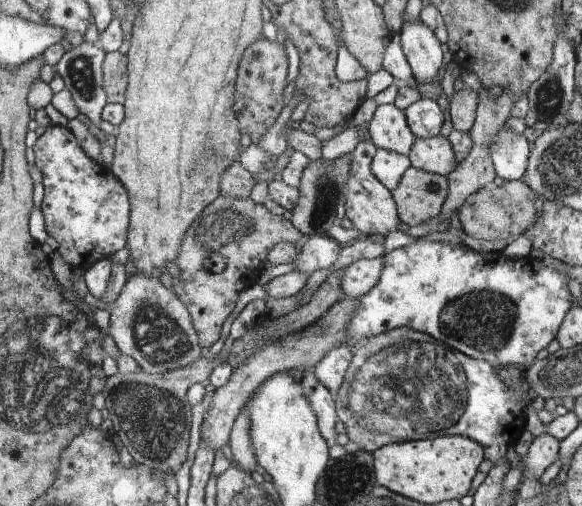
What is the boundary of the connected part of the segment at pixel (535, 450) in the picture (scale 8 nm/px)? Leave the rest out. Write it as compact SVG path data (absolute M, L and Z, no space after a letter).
M543 433L536 437L522 458L523 481L533 478L539 482L545 469L558 459L559 449L560 441L551 433Z

